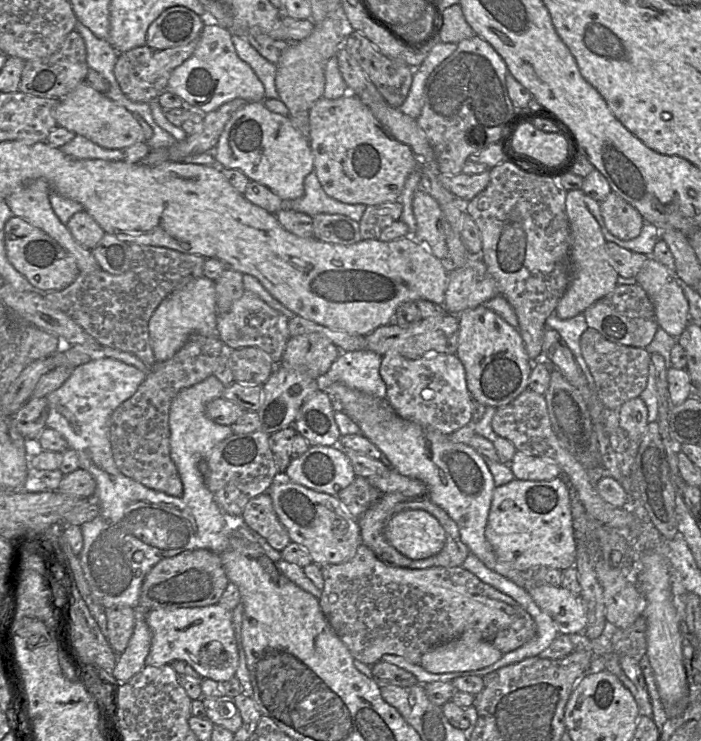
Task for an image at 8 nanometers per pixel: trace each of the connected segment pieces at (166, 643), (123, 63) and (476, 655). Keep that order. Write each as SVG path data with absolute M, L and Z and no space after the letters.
M220 604L148 611L146 622L152 633L152 640L145 664L163 666L182 660L187 662L202 678L221 683L228 681L235 676L239 665L232 611Z
M198 40L166 50L153 49L147 45L119 55L114 68L115 78L124 95L133 102L151 103L167 90L173 71L188 60L196 51Z
M468 630L460 637L440 644L422 655L420 666L434 674L476 671L493 665L502 653Z

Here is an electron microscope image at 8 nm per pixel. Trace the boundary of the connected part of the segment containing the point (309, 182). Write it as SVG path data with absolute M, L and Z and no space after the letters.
M314 170L304 179L303 196L295 200L284 201L285 209L302 212L312 217L320 213L343 214L357 223L362 218L366 207L364 204L348 204L328 196Z

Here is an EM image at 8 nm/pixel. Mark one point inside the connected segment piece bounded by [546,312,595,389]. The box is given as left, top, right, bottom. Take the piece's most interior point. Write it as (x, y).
(570, 330)

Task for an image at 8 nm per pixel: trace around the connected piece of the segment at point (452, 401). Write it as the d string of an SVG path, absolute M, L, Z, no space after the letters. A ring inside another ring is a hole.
M386 353L382 356L379 373L386 384L386 399L400 417L445 435L471 422L472 396L467 388L465 368L456 354L439 353L408 359L398 353Z

